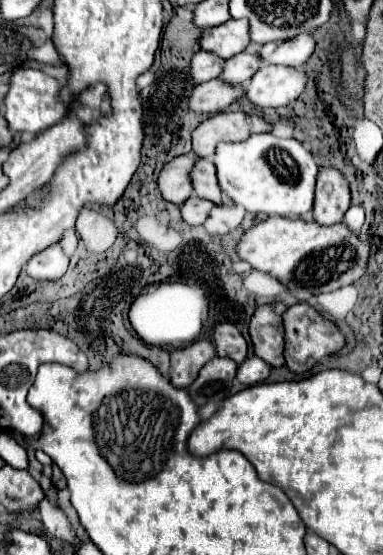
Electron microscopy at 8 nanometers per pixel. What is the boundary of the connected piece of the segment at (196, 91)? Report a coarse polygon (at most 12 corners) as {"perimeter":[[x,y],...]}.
{"perimeter":[[213,79],[193,87],[193,113],[219,113],[243,93]]}

